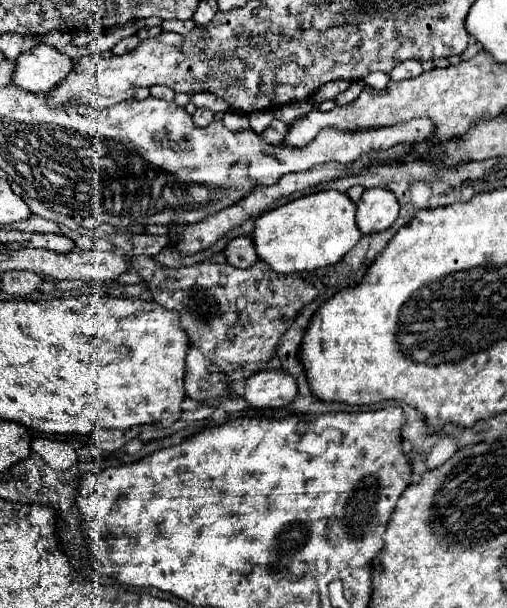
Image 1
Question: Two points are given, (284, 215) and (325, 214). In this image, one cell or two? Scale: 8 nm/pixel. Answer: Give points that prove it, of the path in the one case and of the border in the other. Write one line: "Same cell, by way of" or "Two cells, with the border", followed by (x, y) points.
Same cell, by way of (292, 209), (323, 216)

